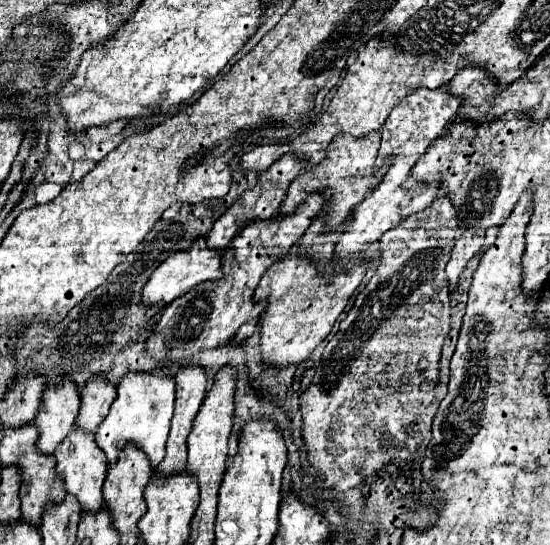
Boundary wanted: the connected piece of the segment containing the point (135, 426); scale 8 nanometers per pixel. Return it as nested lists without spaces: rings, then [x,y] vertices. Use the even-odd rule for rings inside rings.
[[[129,373],[117,385],[117,399],[111,405],[109,415],[97,427],[95,441],[107,455],[107,465],[111,467],[119,453],[127,445],[135,445],[141,449],[155,469],[165,457],[165,443],[169,435],[169,425],[173,417],[173,401],[175,401],[175,381],[171,377],[159,377],[155,373]]]

